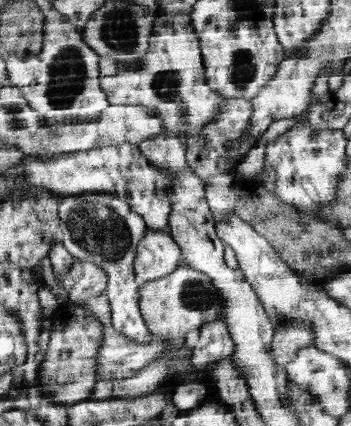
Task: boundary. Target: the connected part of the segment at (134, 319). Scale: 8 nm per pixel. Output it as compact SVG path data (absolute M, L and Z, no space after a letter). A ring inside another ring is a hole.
M79 194L66 197L60 205L60 218L63 245L76 259L91 260L109 272L112 287L108 294L115 330L137 341L139 345L151 345L156 337L151 334L139 309L142 282L134 268L138 245L149 230L146 219L133 209L131 202L116 194Z

